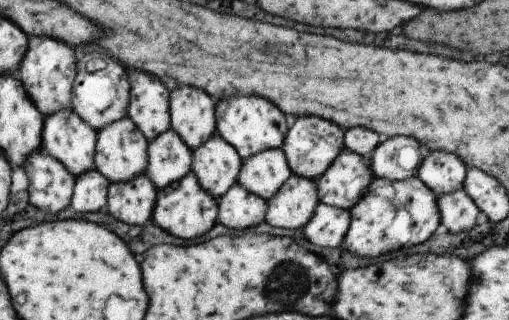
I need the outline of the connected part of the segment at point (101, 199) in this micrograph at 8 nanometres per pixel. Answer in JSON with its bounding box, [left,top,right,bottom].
[71,168,111,212]

